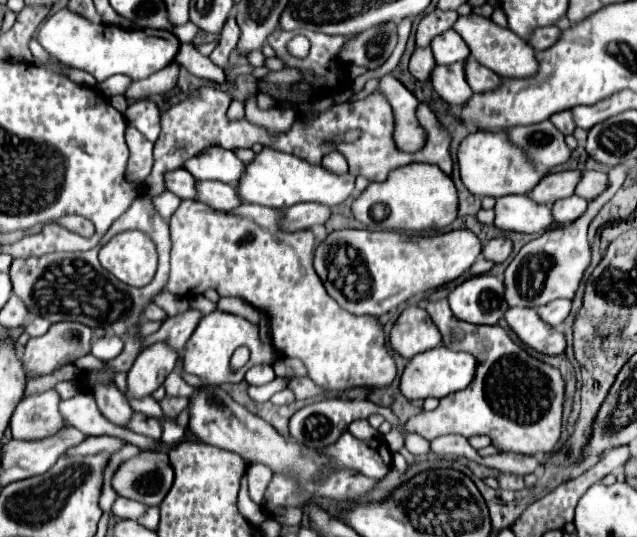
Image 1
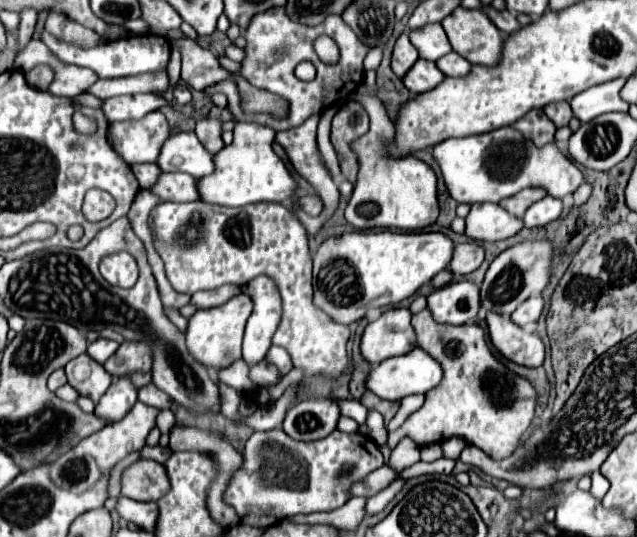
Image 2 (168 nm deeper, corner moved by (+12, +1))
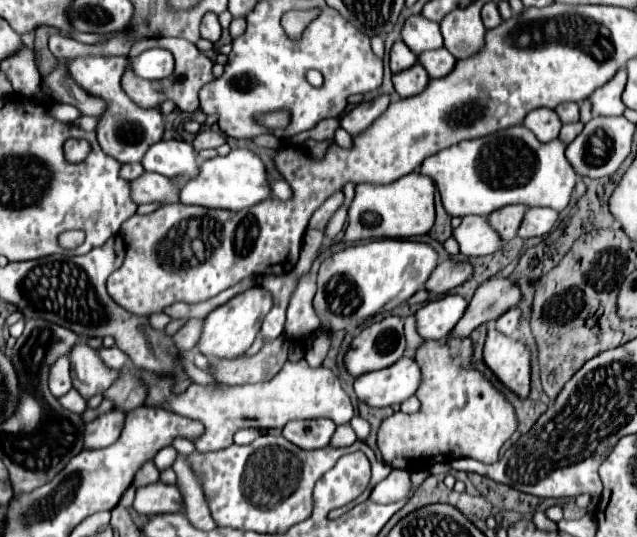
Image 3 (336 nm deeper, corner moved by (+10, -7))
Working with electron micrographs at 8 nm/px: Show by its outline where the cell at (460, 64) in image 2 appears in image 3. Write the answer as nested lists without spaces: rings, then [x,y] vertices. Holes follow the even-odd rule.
[[[440,47],[438,51],[424,51],[422,55],[418,55],[418,63],[422,63],[430,77],[444,77],[454,69],[456,59],[452,53]]]

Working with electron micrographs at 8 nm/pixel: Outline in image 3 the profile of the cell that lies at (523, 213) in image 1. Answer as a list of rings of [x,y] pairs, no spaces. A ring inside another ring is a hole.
[[[478,215],[462,217],[462,223],[452,231],[452,237],[458,243],[460,253],[466,257],[484,257],[500,247],[498,233]]]

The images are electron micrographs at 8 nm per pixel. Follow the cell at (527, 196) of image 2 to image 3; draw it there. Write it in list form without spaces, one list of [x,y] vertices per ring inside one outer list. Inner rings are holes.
[[[508,205],[508,207],[502,207],[494,213],[490,213],[486,217],[486,221],[490,223],[490,227],[494,227],[494,231],[498,231],[502,235],[502,243],[506,243],[512,237],[516,237],[516,231],[520,227],[520,221],[522,221],[526,209],[528,207],[524,207],[524,205]]]

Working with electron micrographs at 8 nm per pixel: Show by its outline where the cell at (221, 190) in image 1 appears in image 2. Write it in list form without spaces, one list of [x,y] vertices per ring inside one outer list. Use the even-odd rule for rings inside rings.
[[[162,173],[152,193],[156,193],[160,201],[200,201],[198,179],[184,173]]]

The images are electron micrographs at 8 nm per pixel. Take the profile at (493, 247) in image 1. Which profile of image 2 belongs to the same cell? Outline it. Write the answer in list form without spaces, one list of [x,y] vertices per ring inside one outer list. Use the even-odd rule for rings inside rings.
[[[468,241],[462,245],[456,245],[452,263],[450,263],[450,271],[454,275],[466,275],[476,271],[484,261],[484,247],[476,241]]]

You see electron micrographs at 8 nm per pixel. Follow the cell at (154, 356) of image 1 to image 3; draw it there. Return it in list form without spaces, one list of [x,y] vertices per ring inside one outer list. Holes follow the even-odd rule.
[[[108,411],[86,425],[84,431],[84,449],[104,449],[112,445],[122,431],[124,413],[122,411]]]

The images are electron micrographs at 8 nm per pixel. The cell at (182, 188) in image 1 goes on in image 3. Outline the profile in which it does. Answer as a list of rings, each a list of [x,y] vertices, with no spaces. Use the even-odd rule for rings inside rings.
[[[140,163],[122,165],[122,171],[120,171],[120,175],[122,175],[126,181],[134,181],[134,179],[138,179],[142,173],[144,173],[144,167],[142,167]]]

